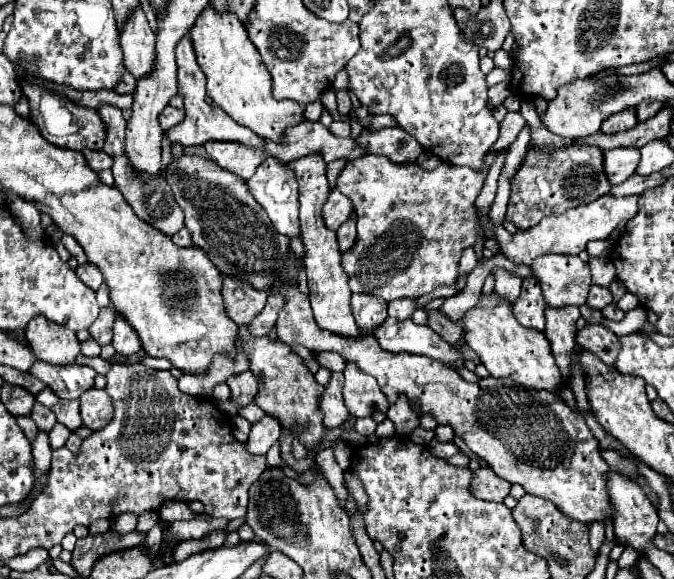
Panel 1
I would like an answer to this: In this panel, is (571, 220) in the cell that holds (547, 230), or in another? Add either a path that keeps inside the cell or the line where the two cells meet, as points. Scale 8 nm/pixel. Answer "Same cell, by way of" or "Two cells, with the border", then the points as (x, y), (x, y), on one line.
Same cell, by way of (557, 233)

